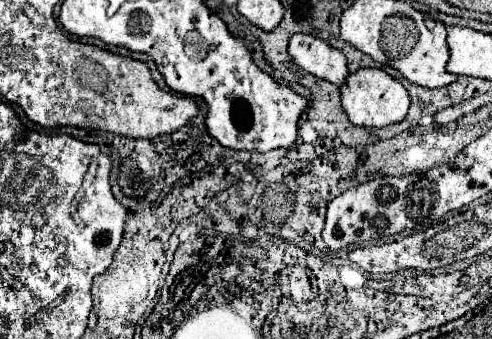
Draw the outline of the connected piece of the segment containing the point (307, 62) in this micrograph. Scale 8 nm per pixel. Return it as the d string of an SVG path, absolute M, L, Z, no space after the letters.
M293 35L289 41L289 55L301 69L315 75L317 79L343 85L345 77L349 75L345 55L313 35Z

